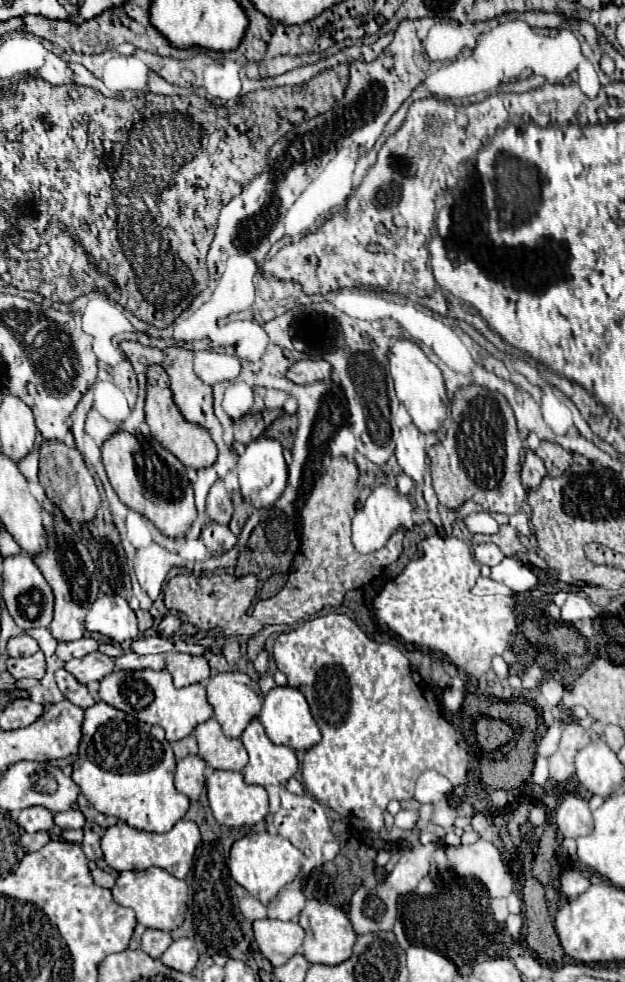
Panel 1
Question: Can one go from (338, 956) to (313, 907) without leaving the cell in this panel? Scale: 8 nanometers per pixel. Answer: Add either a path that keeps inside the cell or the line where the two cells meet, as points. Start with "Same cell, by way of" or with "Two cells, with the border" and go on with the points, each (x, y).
Same cell, by way of (316, 928)

